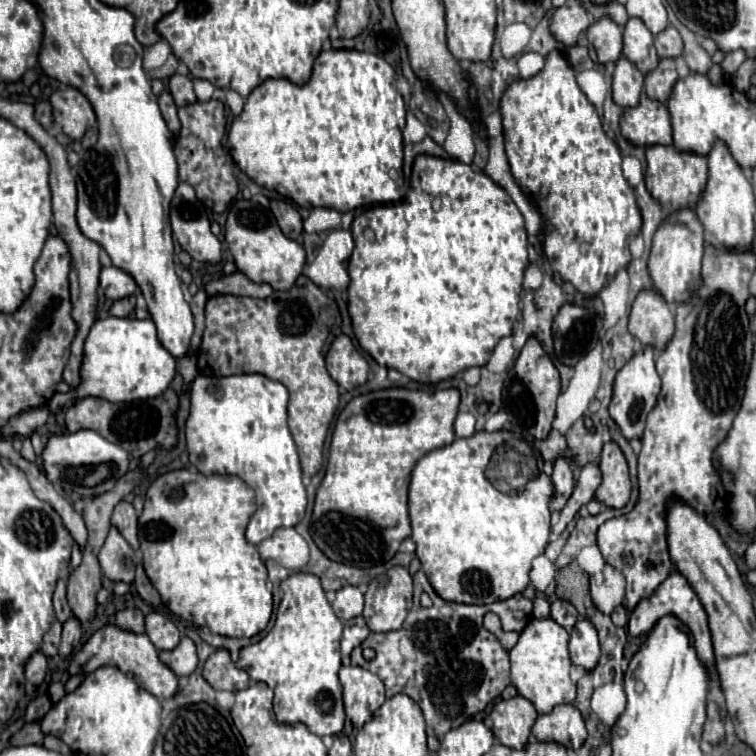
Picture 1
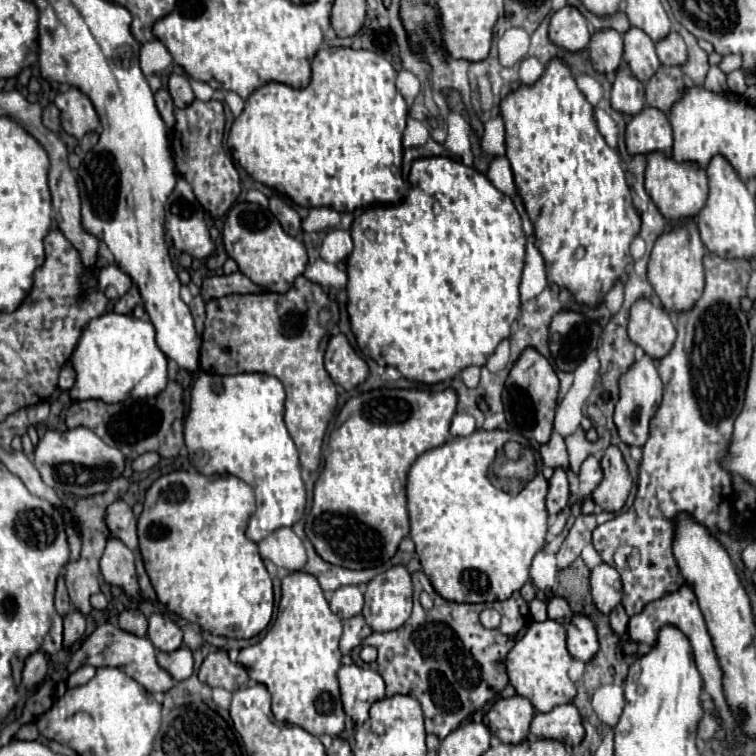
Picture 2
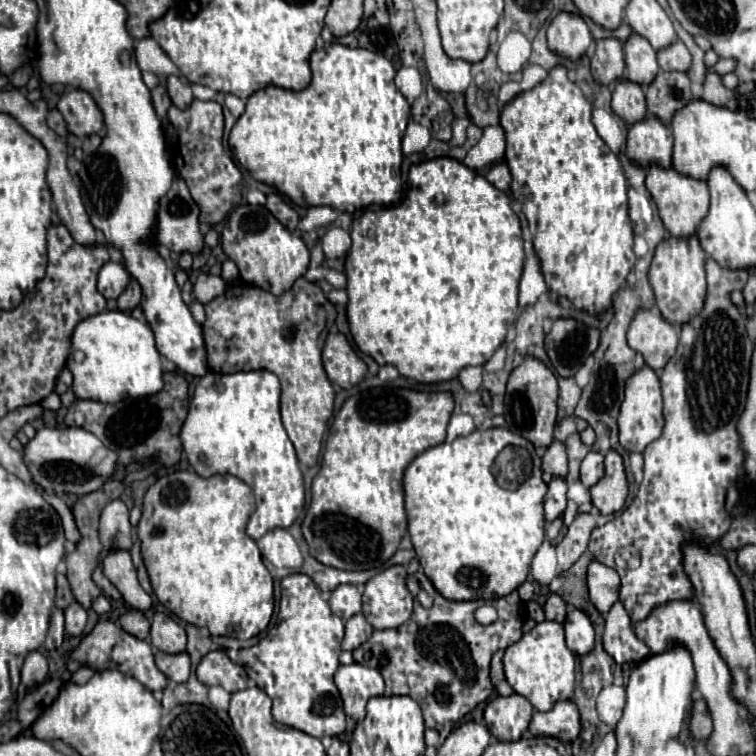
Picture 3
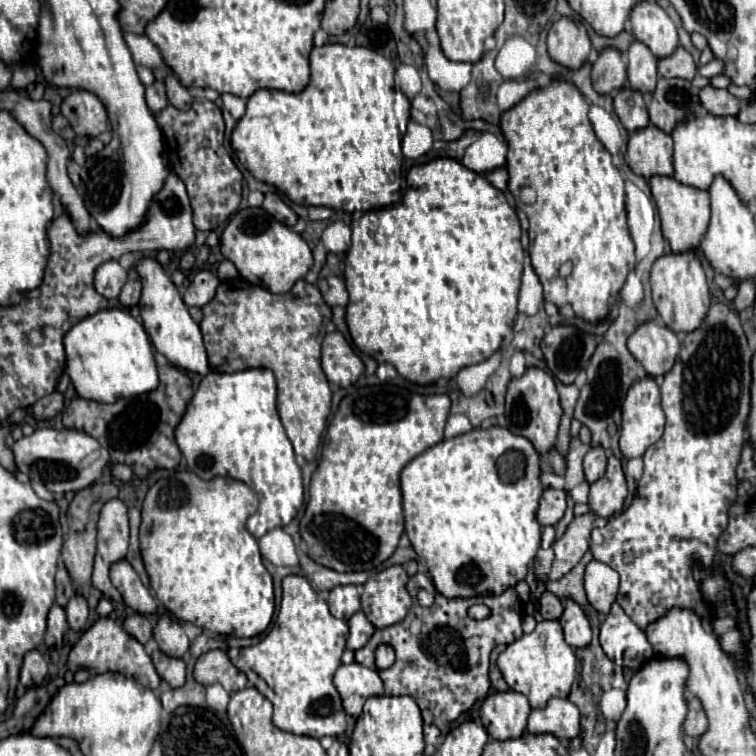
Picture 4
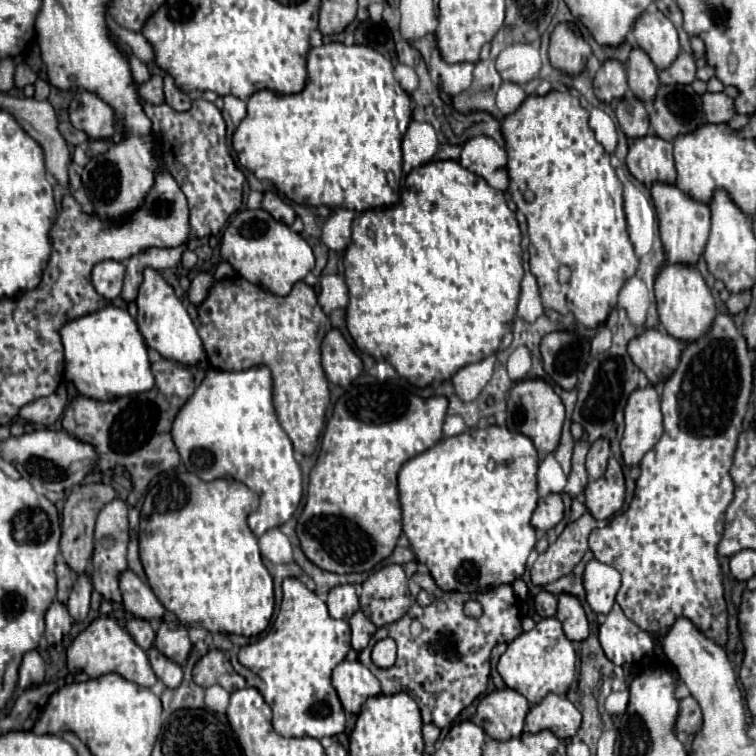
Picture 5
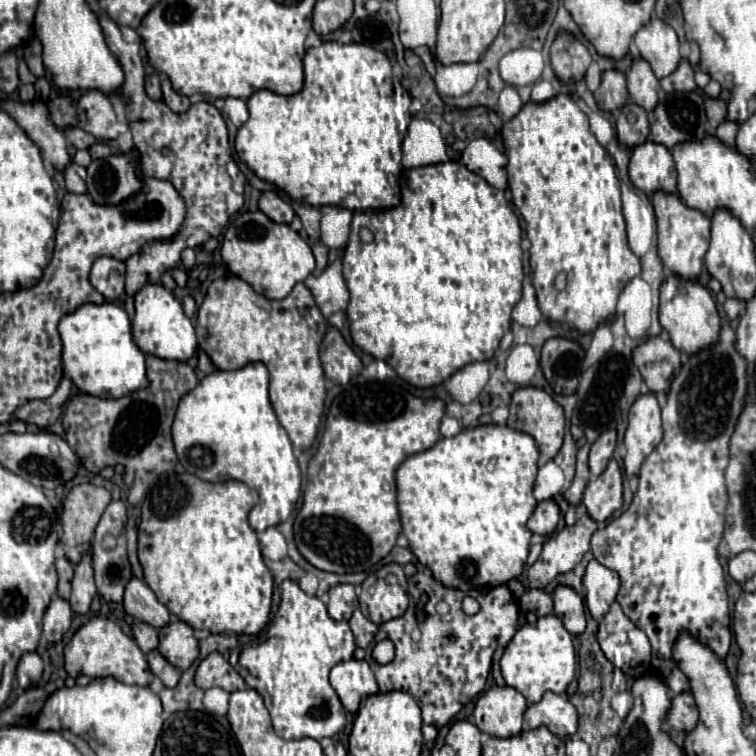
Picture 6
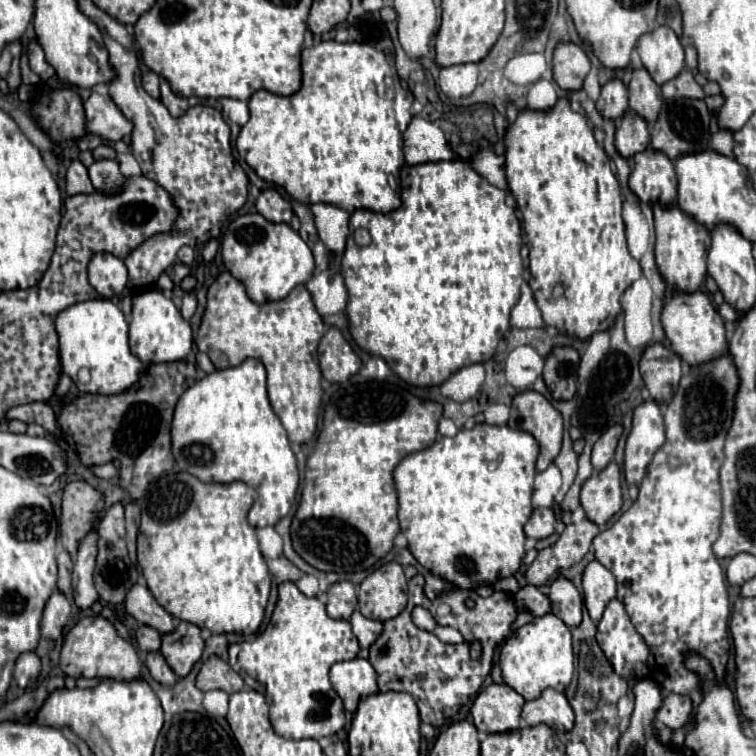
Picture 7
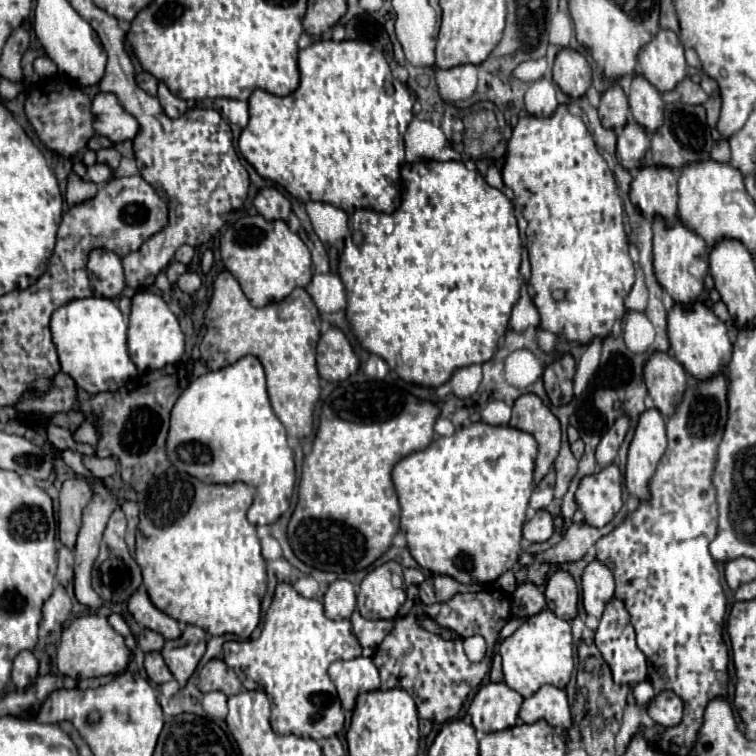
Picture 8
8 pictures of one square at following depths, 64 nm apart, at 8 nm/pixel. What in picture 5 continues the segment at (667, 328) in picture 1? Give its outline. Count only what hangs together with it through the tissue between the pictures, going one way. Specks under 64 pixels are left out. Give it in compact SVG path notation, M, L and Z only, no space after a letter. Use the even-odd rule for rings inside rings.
M646 330L628 344L632 362L646 374L652 386L666 380L666 370L676 370L682 354L682 344L664 330Z

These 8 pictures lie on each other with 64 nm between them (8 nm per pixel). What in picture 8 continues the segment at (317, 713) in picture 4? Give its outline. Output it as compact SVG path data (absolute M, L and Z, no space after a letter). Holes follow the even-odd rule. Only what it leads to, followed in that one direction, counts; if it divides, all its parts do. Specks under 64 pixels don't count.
M278 584L260 636L250 642L240 642L238 664L242 672L268 694L272 704L270 724L276 734L296 734L318 740L334 736L344 726L344 712L336 694L336 686L328 678L328 666L338 658L358 658L360 654L362 646L352 634L350 620L330 620L324 616L322 602L300 596L290 584Z

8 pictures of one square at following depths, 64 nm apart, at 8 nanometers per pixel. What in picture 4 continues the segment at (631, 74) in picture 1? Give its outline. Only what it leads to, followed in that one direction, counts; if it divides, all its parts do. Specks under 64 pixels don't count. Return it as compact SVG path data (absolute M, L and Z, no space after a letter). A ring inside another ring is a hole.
M622 88L622 92L616 94L614 112L628 132L642 130L650 122L648 110L646 110L646 104L644 104L644 96L640 92L630 90L630 88Z

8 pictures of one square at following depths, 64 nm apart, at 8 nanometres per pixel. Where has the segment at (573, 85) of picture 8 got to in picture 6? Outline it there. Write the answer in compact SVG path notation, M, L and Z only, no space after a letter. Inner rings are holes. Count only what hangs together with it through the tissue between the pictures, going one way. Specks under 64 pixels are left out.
M562 32L552 44L550 62L560 82L576 84L584 78L592 58L582 42L578 42L572 34Z

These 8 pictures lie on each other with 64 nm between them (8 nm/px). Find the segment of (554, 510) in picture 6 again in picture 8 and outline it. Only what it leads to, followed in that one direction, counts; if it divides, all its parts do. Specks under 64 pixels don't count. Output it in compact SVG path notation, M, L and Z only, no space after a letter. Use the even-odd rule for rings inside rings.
M536 510L522 530L524 538L530 542L546 542L552 536L552 532L552 516L546 510Z

